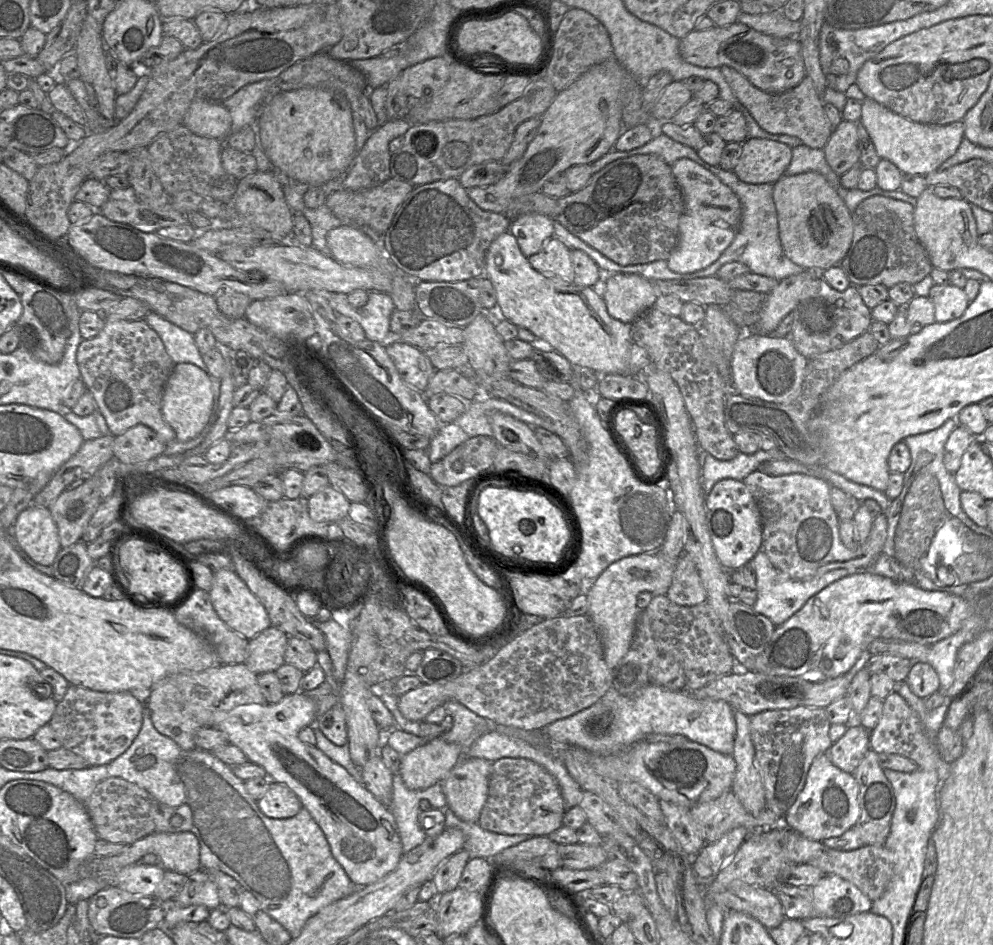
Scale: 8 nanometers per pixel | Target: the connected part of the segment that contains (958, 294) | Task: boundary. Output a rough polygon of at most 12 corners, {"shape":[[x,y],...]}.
{"shape":[[933,285],[928,298],[935,322],[961,317],[969,305],[964,290]]}

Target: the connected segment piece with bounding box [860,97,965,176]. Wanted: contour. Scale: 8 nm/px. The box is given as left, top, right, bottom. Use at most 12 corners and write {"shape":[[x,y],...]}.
{"shape":[[867,97],[860,123],[881,159],[926,176],[956,153],[963,120],[913,122]]}

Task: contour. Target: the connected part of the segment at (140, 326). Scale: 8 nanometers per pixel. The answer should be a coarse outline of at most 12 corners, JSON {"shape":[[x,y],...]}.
{"shape":[[144,319],[105,320],[77,364],[111,435],[176,439],[176,364]]}

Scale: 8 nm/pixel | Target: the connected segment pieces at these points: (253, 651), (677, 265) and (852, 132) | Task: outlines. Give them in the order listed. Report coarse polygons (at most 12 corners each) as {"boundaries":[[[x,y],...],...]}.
{"boundaries":[[[271,625],[249,640],[244,664],[256,675],[285,663],[289,638]],[[688,158],[671,171],[682,191],[679,242],[667,265],[713,264],[740,226],[741,203]],[[842,120],[823,148],[839,176],[860,164],[858,122]]]}

